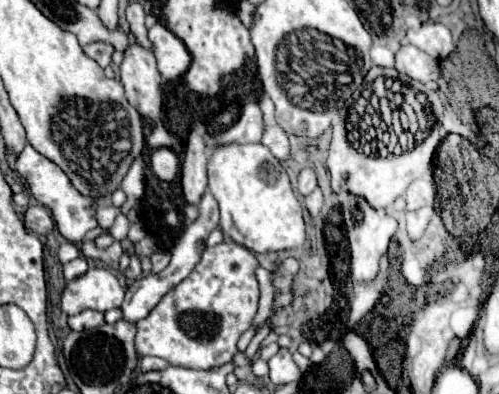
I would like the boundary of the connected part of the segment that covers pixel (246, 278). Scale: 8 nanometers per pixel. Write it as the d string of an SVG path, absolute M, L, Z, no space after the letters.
M221 242L221 244L213 246L213 248L205 248L205 252L203 252L199 264L193 268L193 272L191 272L185 280L181 280L181 284L177 284L177 288L171 288L171 290L159 300L159 304L149 312L149 316L147 316L145 320L139 320L139 322L137 322L137 336L135 336L135 350L137 350L137 354L139 354L139 356L159 356L159 358L167 360L167 362L173 364L173 366L195 368L195 370L209 370L209 368L213 368L213 366L223 366L223 364L231 362L231 358L233 358L235 352L237 352L237 340L241 338L241 334L243 334L245 330L251 328L253 318L255 318L255 314L257 314L257 304L259 304L259 284L257 284L257 278L255 278L257 266L259 266L259 262L257 262L255 254L253 254L251 250L247 250L245 246L241 246L241 244Z

